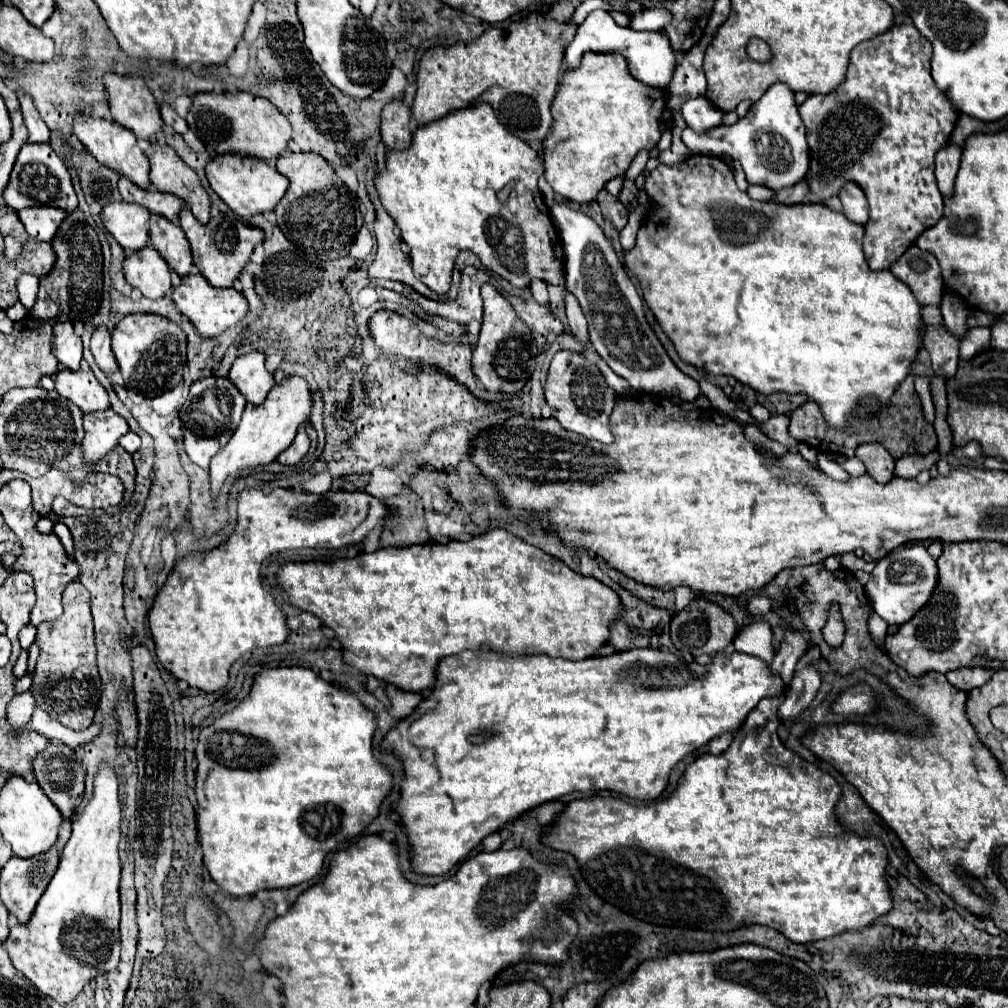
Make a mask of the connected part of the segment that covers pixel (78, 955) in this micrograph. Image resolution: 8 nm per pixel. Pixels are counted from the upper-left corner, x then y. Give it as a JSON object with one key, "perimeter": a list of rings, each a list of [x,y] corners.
{"perimeter":[[[104,761],[98,765],[94,777],[94,791],[90,801],[86,803],[84,811],[78,815],[78,823],[72,823],[72,835],[60,855],[60,865],[46,887],[44,895],[40,897],[30,923],[14,925],[10,929],[10,937],[4,943],[12,965],[30,979],[40,993],[52,997],[58,1003],[70,1003],[82,987],[116,969],[120,961],[120,857],[118,857],[118,843],[120,843],[120,799],[118,799],[118,779],[110,765]]]}

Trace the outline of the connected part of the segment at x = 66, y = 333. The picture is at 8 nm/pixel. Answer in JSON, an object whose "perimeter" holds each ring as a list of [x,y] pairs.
{"perimeter":[[[70,321],[54,325],[52,351],[54,351],[56,359],[62,363],[62,367],[78,369],[78,365],[82,361],[82,341],[74,333],[74,327]]]}

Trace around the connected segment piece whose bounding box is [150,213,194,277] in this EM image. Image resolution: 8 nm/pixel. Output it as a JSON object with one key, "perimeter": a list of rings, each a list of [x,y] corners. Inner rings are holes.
{"perimeter":[[[152,213],[150,241],[152,241],[152,247],[170,265],[172,271],[176,271],[180,277],[186,277],[192,273],[194,261],[192,261],[192,253],[190,253],[190,243],[178,225]]]}

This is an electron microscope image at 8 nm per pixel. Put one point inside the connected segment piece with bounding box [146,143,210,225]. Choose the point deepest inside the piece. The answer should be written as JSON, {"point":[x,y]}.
{"point":[168,173]}

